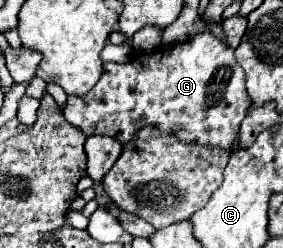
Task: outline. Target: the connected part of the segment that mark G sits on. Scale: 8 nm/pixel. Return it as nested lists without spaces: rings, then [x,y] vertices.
[[[200,31],[192,37],[192,41],[136,55],[142,57],[134,57],[128,63],[106,63],[100,83],[96,83],[96,87],[92,87],[88,95],[68,97],[68,103],[64,107],[64,119],[74,127],[82,129],[86,135],[116,135],[120,143],[132,141],[140,127],[152,123],[158,125],[162,131],[176,135],[178,139],[184,139],[186,143],[218,145],[222,149],[230,149],[234,135],[238,133],[240,123],[252,105],[252,99],[246,91],[244,69],[236,63],[234,49],[222,43],[214,33]]]

